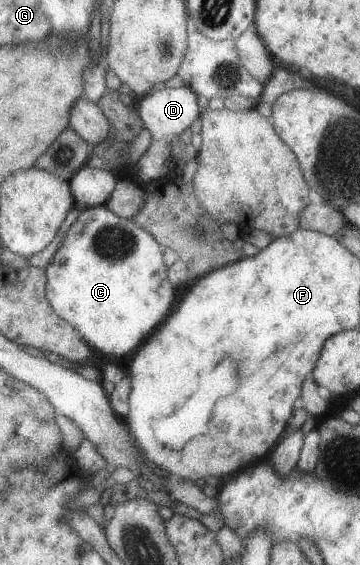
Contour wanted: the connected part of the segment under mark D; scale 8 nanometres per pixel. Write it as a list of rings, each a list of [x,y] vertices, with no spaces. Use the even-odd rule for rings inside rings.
[[[185,84],[183,87],[165,87],[161,91],[151,92],[139,102],[141,117],[154,137],[152,146],[139,160],[138,174],[144,182],[160,180],[162,176],[166,176],[170,172],[175,140],[192,126],[192,122],[196,118],[201,118],[204,110],[200,108],[196,94],[197,92],[190,85]]]

